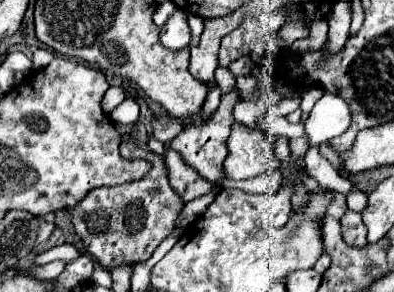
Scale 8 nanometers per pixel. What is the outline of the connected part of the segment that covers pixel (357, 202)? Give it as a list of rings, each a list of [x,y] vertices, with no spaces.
[[[353,186],[353,190],[347,196],[347,208],[349,210],[355,210],[355,212],[361,212],[365,206],[367,206],[367,194],[363,194],[361,190],[357,190]]]

